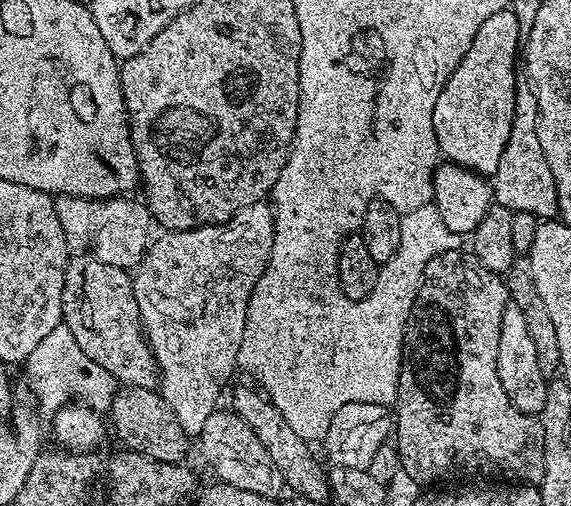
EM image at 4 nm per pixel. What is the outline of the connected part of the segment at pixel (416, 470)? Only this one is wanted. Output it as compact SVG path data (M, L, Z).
M453 251L435 257L426 265L424 282L418 287L420 294L415 294L415 309L410 318L414 328L410 333L410 348L400 367L400 382L394 402L394 444L400 453L400 468L403 476L417 481L420 485L436 485L440 477L444 481L472 481L468 483L507 483L509 486L540 486L546 475L546 455L544 454L544 423L539 416L518 411L514 403L510 403L506 391L502 388L502 379L498 379L498 339L502 335L502 317L506 315L506 307L510 304L508 286L505 278L482 267L475 256L463 257L463 252Z

